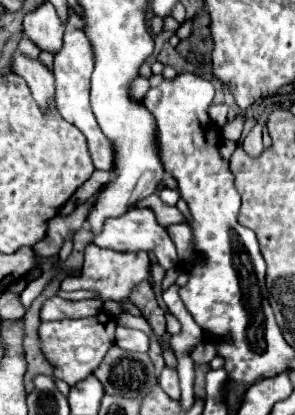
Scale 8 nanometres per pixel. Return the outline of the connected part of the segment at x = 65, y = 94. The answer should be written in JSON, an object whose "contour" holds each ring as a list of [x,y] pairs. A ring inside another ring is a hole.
{"contour":[[[68,28],[64,34],[64,46],[54,56],[54,76],[56,76],[56,108],[60,116],[74,124],[88,140],[90,156],[96,168],[100,170],[112,170],[112,144],[106,140],[106,136],[100,132],[100,126],[96,124],[96,118],[90,110],[89,86],[90,78],[94,68],[92,60],[92,46],[86,38],[86,34],[78,28]]]}

